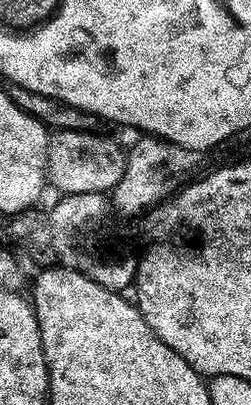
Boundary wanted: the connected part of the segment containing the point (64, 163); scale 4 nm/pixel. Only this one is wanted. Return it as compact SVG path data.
M54 131L51 132L49 141L48 141L48 175L51 181L51 184L54 187L57 187L60 191L65 191L68 195L100 195L103 191L108 191L108 193L115 192L116 186L122 181L124 176L124 161L126 158L125 148L122 146L119 147L112 139L107 139L107 134L101 133L98 135L92 135L88 131Z

